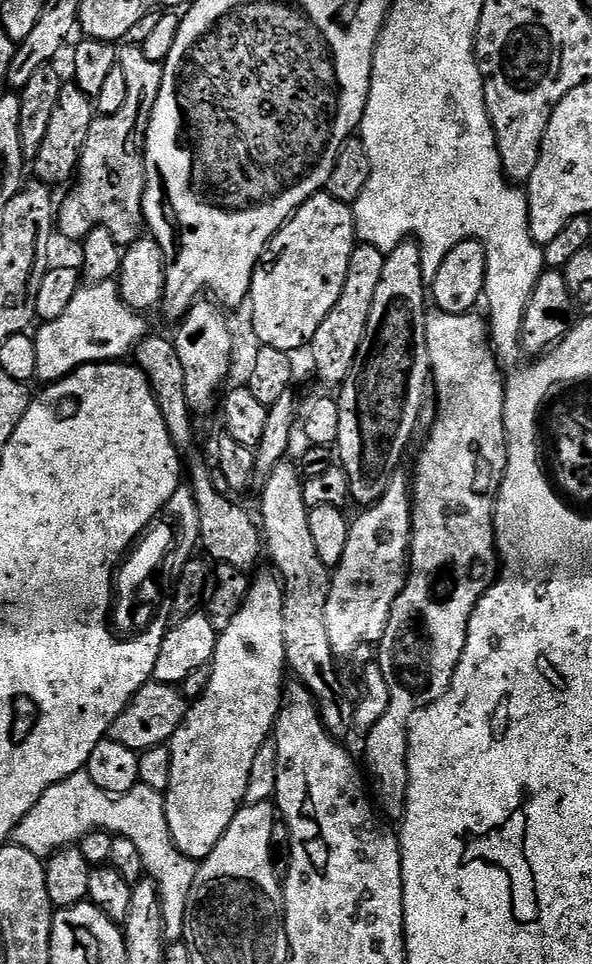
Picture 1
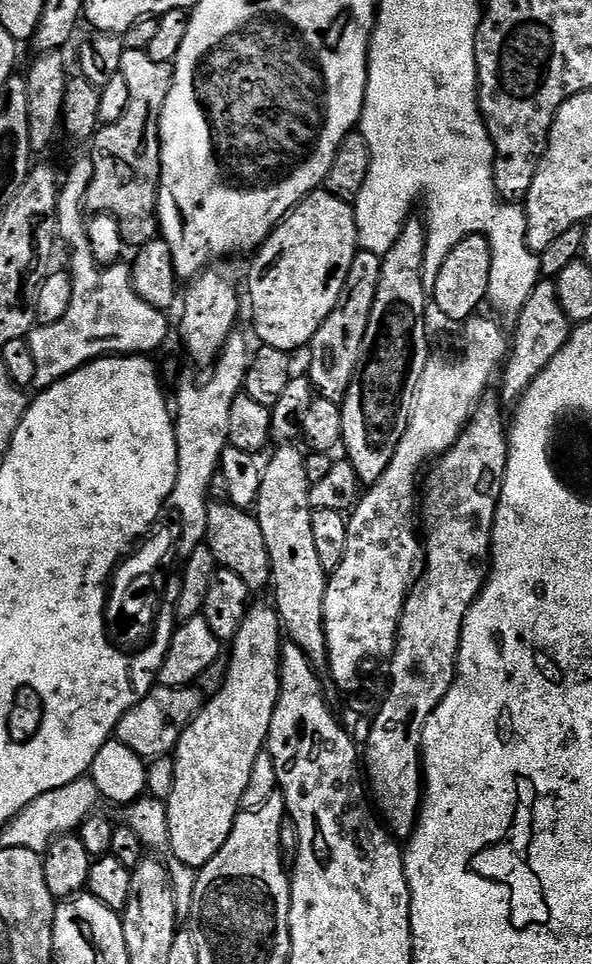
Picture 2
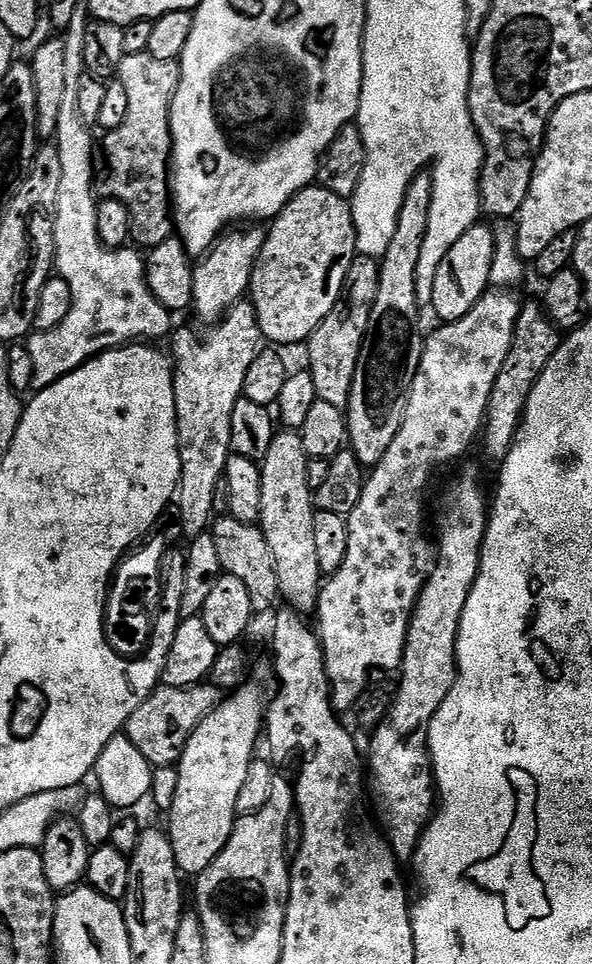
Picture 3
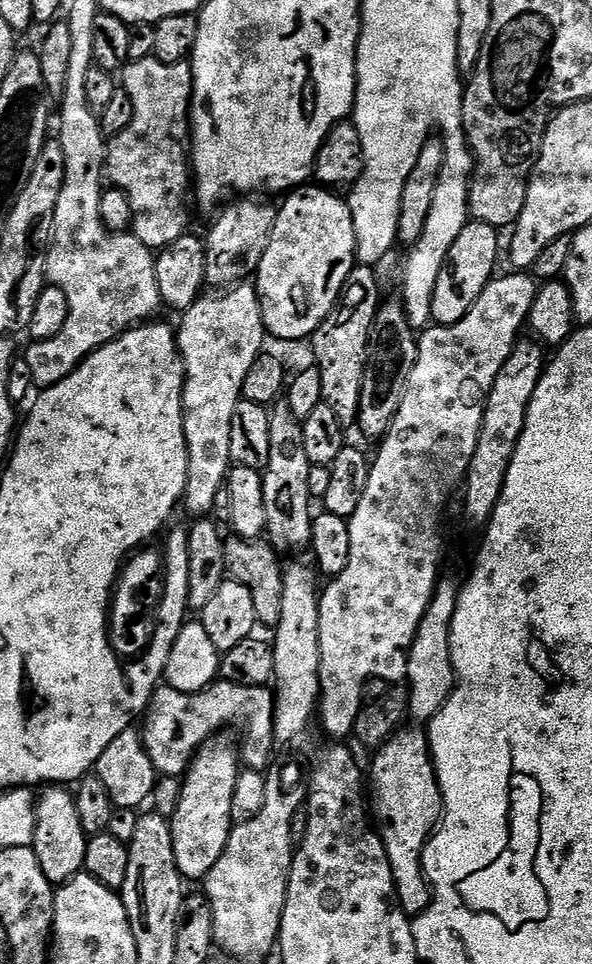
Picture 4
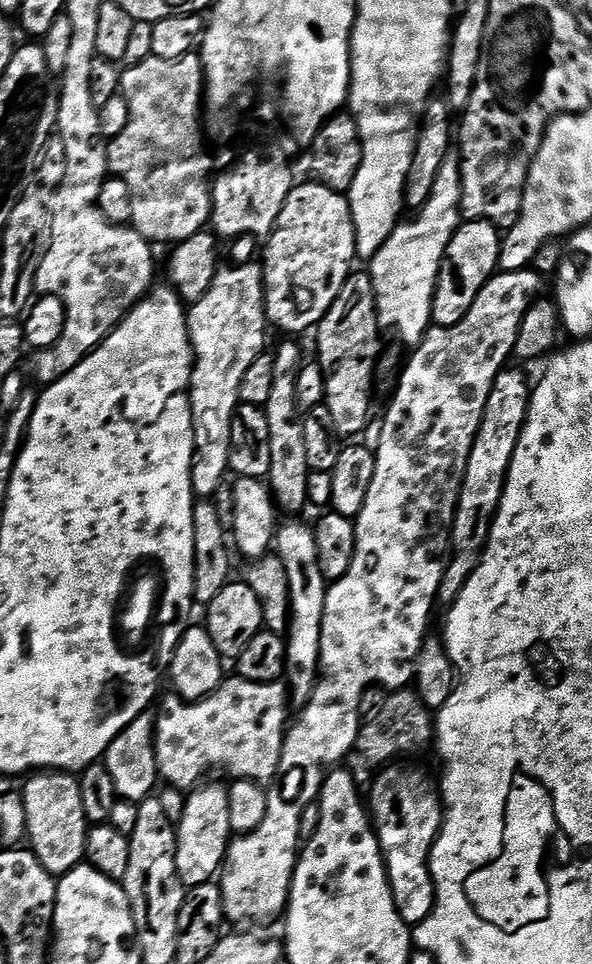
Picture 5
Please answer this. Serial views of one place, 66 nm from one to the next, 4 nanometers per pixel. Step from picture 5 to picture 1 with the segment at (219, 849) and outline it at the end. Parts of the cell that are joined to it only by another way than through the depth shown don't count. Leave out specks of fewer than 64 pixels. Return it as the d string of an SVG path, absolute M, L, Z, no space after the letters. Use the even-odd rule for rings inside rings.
M275 575L260 576L249 583L248 593L238 614L234 614L230 626L217 635L204 693L196 701L191 701L182 726L178 726L171 738L172 765L169 786L164 792L166 822L178 850L182 850L182 854L191 860L205 860L210 850L218 846L222 834L226 834L226 826L230 826L234 814L244 804L254 758L258 758L258 750L269 743L280 716L286 683L286 650L282 642L283 605L284 590Z

